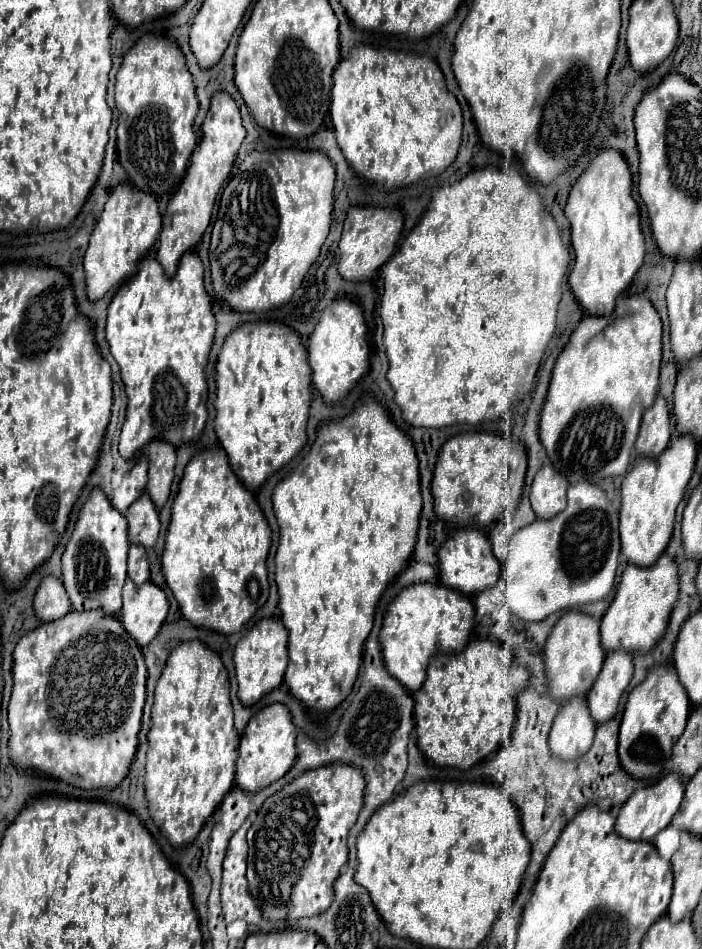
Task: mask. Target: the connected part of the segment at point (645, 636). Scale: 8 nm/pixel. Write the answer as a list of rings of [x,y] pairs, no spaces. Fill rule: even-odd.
[[[666,553],[650,567],[636,567],[636,565],[628,565],[624,569],[624,575],[622,575],[622,581],[616,589],[616,597],[614,601],[610,603],[608,611],[604,613],[602,617],[602,627],[600,627],[600,633],[602,633],[602,647],[606,651],[638,651],[638,653],[648,653],[666,633],[666,627],[668,627],[668,619],[670,619],[670,613],[672,613],[672,607],[678,599],[678,565],[672,557],[668,557]]]

